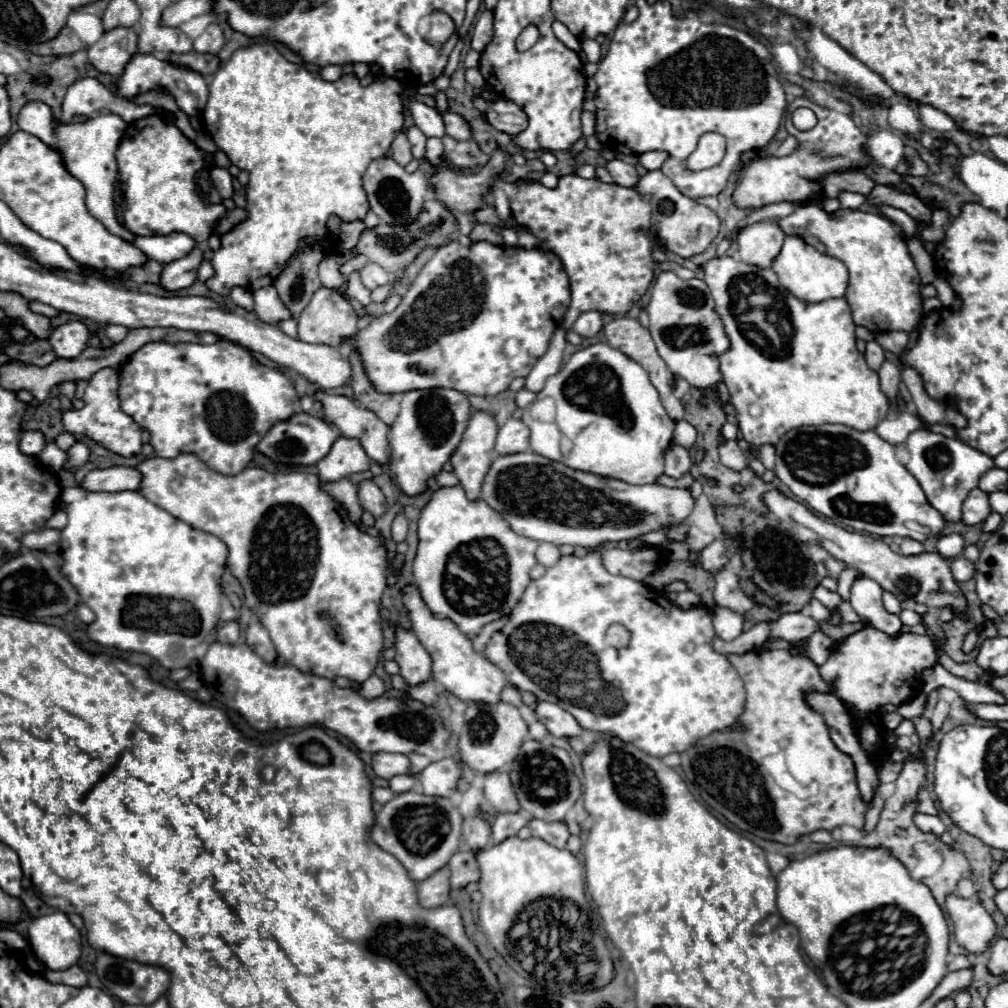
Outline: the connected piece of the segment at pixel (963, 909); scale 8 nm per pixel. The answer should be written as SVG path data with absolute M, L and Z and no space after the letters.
M948 896L946 910L954 924L956 942L972 954L986 952L996 936L996 924L980 900Z

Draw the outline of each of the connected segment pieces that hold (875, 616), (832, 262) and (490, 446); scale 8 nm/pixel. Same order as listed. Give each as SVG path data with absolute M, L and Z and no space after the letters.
M860 574L850 588L850 604L878 630L884 630L886 634L898 634L902 622L896 614L884 610L882 592L884 590L878 582L872 582L872 578L864 578L864 574Z
M798 236L784 238L780 254L772 260L772 270L776 272L780 284L804 302L822 302L828 298L840 298L840 296L844 296L844 292L848 288L846 266L838 258L818 252L814 246L806 244Z
M474 410L458 448L450 456L454 474L470 500L476 500L480 496L480 486L496 456L494 452L496 434L498 424L494 416L482 410Z

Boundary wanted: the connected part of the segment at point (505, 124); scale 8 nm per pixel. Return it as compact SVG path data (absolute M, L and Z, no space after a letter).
M474 90L474 108L478 108L478 112L486 116L488 124L506 134L518 134L528 124L526 114L514 102L508 100L490 102L482 96L482 90Z

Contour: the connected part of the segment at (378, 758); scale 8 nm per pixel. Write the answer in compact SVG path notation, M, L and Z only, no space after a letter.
M374 754L372 758L372 770L378 778L390 780L398 774L406 774L408 772L408 758L404 758L404 754Z

